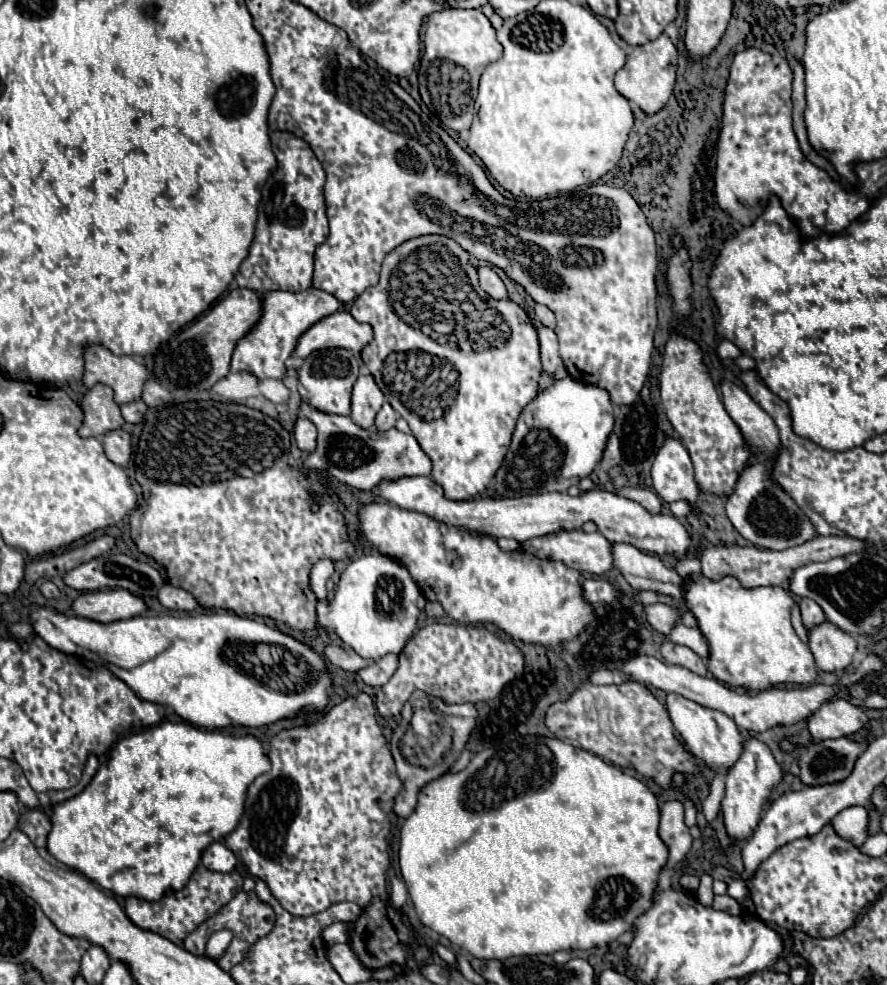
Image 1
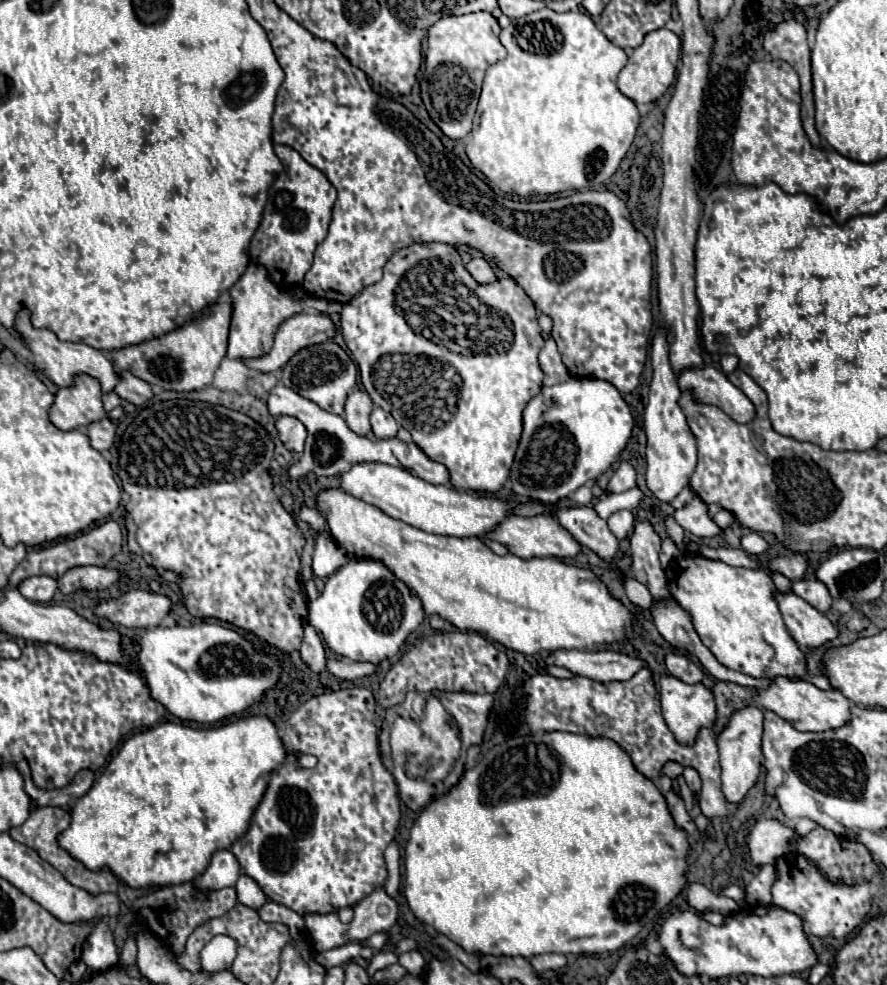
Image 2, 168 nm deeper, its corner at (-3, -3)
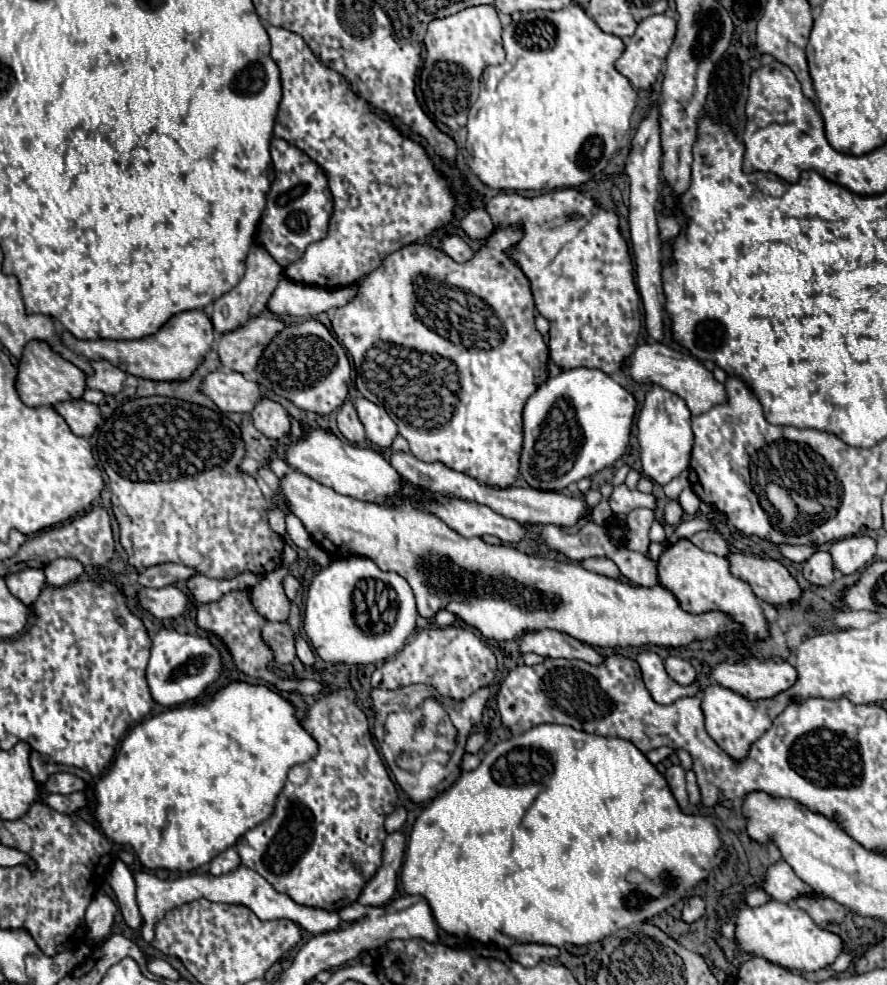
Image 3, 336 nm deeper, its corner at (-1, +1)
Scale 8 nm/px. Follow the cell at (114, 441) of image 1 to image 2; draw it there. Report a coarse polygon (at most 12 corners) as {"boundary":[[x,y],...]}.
{"boundary":[[107,417],[89,423],[85,431],[91,447],[111,449],[115,425]]}

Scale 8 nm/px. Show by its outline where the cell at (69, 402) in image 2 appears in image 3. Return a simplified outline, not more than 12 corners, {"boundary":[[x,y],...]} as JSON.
{"boundary":[[29,343],[17,391],[29,407],[79,401],[85,373],[47,343]]}

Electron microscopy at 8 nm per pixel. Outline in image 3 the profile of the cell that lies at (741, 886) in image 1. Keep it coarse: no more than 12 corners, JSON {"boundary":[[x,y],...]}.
{"boundary":[[785,859],[769,865],[761,885],[771,899],[789,903],[811,895]]}

